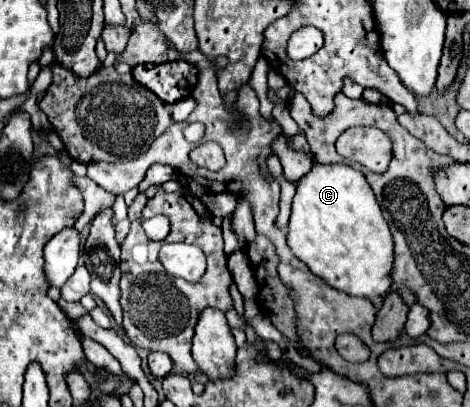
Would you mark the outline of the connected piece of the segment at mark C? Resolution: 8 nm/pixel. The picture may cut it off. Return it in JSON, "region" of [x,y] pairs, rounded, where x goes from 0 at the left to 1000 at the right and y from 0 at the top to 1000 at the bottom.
{"region":[[[668,405],[634,455],[613,553],[613,602],[702,705],[804,735],[834,705],[838,587],[774,425],[736,405]]]}

